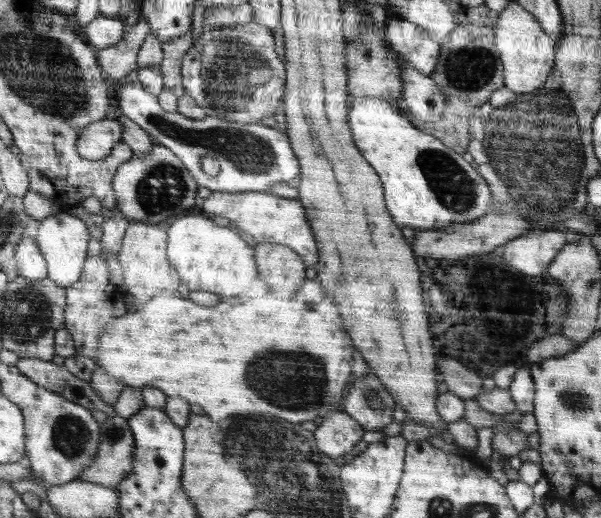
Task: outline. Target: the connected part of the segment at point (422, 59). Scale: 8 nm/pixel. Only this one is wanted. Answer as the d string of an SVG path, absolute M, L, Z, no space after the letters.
M390 19L386 26L387 43L391 44L392 50L399 54L407 65L425 75L431 75L437 67L441 54L441 42L438 38L433 38L427 30L403 19Z

